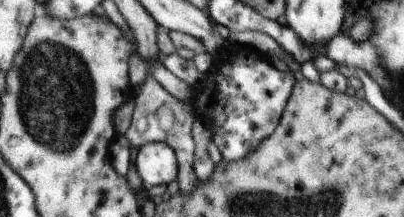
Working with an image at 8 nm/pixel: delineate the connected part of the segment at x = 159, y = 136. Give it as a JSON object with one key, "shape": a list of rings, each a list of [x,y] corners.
{"shape":[[[147,75],[138,95],[135,96],[136,109],[132,115],[132,122],[125,133],[129,140],[130,147],[142,148],[145,144],[155,142],[168,143],[178,154],[181,171],[177,178],[180,183],[180,191],[190,194],[197,185],[197,175],[195,175],[195,139],[193,139],[193,123],[197,118],[193,107],[188,106],[176,97],[173,97],[153,75]]]}

